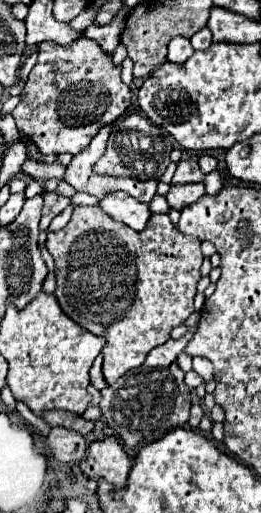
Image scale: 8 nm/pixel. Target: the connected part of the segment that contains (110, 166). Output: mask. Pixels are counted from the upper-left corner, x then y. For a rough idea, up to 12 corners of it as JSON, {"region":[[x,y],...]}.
{"region":[[131,112],[113,130],[97,174],[159,180],[173,138]]}

